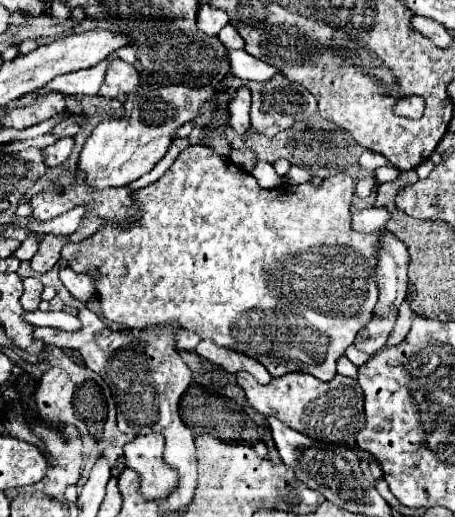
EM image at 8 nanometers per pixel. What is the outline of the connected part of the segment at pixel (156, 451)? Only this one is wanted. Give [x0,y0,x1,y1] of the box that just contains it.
[124,432,178,500]

